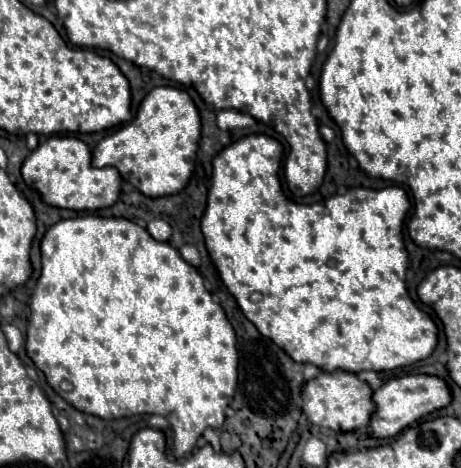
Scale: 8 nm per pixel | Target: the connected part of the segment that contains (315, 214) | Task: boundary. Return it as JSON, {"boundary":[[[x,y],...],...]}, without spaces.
{"boundary":[[[248,135],[248,137],[228,145],[212,161],[214,173],[212,173],[212,185],[208,189],[208,205],[206,205],[206,211],[204,211],[204,217],[202,217],[202,233],[204,233],[204,239],[206,239],[208,253],[214,261],[214,265],[216,265],[224,285],[236,297],[236,301],[238,301],[240,309],[244,311],[244,315],[258,327],[258,331],[264,337],[272,339],[294,361],[314,363],[316,367],[320,367],[324,371],[336,371],[336,369],[344,369],[344,371],[352,371],[352,373],[358,373],[358,371],[364,371],[364,369],[390,371],[390,369],[396,369],[396,367],[412,365],[412,363],[432,355],[434,347],[438,345],[438,327],[426,311],[416,307],[416,303],[412,301],[412,297],[406,289],[408,251],[404,247],[402,225],[404,225],[404,217],[410,209],[408,193],[398,185],[388,185],[384,189],[356,187],[356,189],[346,191],[344,195],[332,195],[332,197],[326,197],[324,201],[318,201],[318,203],[312,203],[312,205],[300,205],[300,203],[294,203],[292,199],[288,199],[282,191],[280,170],[283,159],[284,147],[280,145],[280,141],[276,141],[272,137],[266,137],[266,135]]]}

